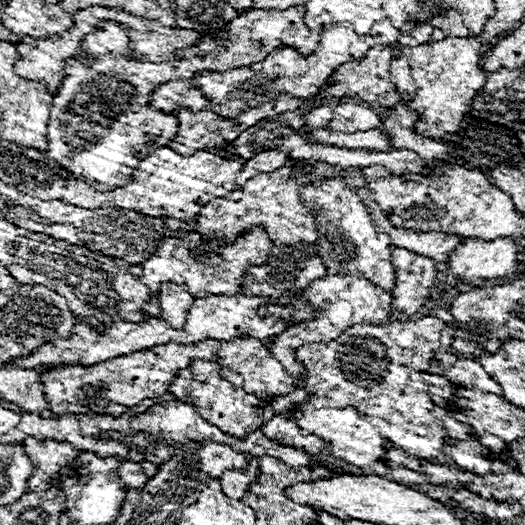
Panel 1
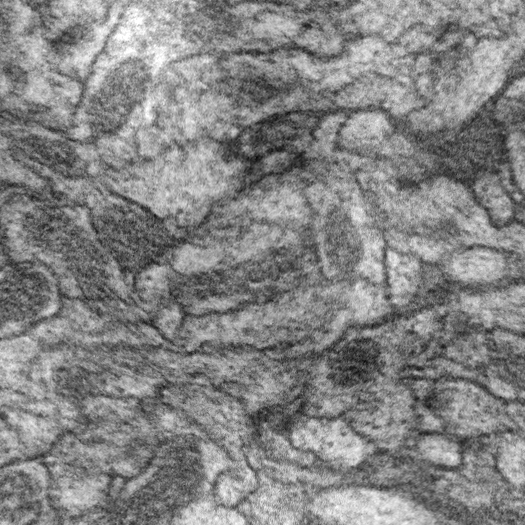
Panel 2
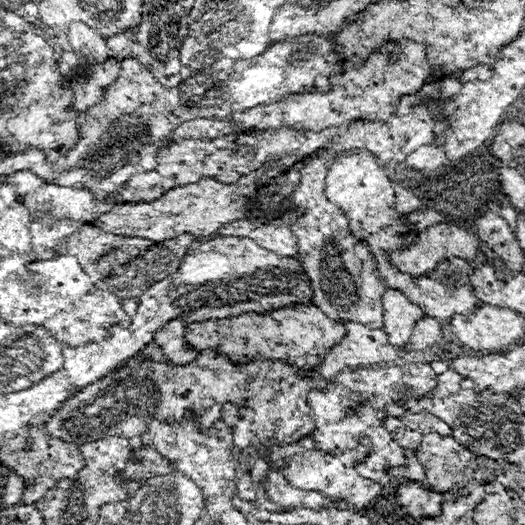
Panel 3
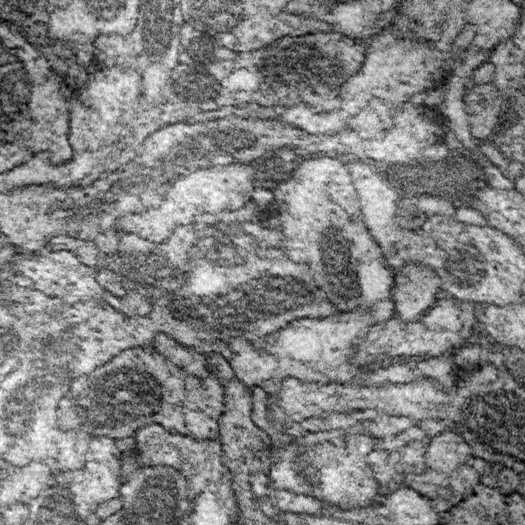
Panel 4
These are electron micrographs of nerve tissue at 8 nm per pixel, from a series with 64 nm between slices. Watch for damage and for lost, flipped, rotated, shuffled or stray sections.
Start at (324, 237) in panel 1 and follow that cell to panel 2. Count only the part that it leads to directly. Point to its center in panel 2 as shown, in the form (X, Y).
(348, 241)

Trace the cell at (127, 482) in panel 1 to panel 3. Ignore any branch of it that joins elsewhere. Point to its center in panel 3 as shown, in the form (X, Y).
(112, 513)

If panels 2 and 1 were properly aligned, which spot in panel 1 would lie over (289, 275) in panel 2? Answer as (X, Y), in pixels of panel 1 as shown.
(288, 266)

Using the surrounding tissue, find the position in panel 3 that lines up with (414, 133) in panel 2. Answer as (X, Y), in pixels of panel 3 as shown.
(405, 179)

